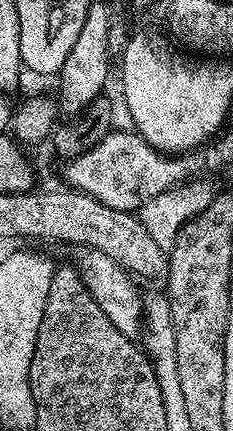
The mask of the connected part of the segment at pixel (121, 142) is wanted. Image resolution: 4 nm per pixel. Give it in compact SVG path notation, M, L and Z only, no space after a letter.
M112 129L88 153L80 153L75 159L65 160L62 175L66 178L65 186L75 191L82 191L92 196L96 201L108 205L112 209L120 209L131 213L137 212L152 197L164 193L168 189L193 180L206 167L206 159L202 153L167 153L158 151L155 147L133 129L118 131Z

